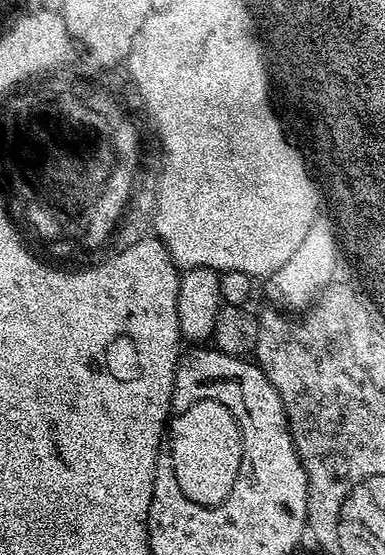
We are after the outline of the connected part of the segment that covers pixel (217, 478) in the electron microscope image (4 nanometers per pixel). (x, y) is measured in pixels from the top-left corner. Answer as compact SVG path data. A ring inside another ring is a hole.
M204 400L176 413L167 428L167 452L168 448L168 463L175 470L179 490L191 502L212 506L223 503L231 494L241 465L241 427L227 406Z

